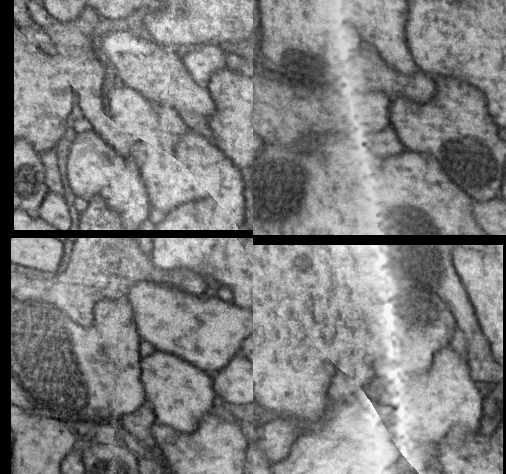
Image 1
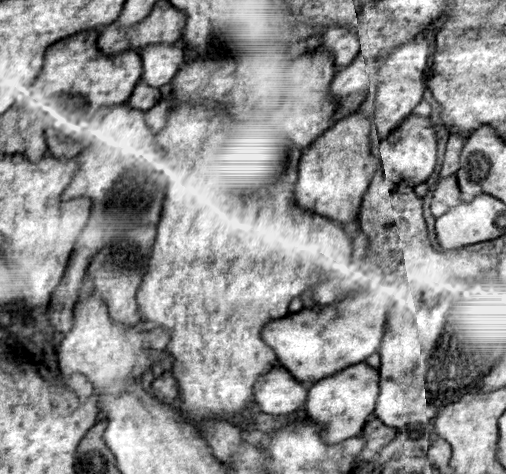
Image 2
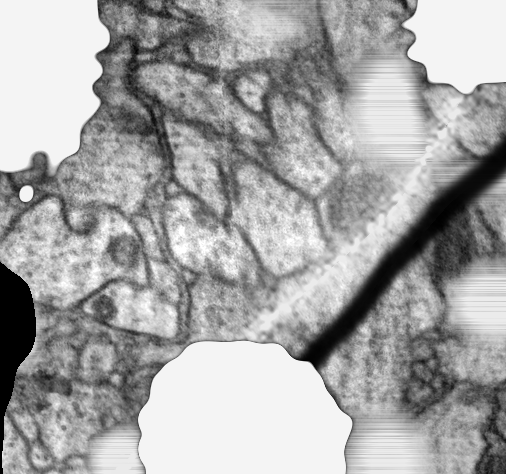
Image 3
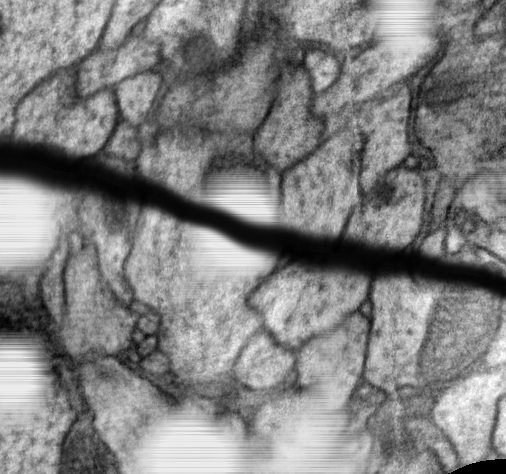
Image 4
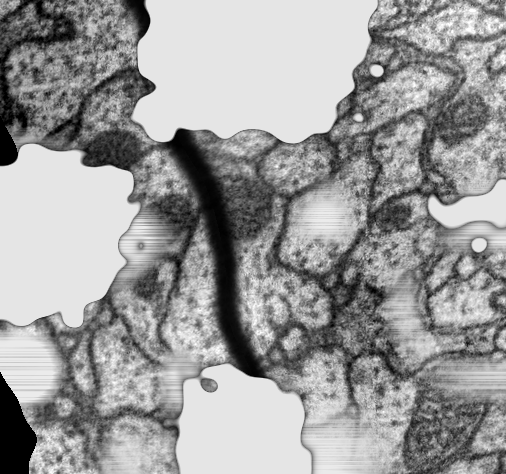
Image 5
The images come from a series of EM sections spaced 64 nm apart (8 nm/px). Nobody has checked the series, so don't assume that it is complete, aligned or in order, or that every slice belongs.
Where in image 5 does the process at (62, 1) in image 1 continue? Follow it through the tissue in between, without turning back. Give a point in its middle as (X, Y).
(435, 34)

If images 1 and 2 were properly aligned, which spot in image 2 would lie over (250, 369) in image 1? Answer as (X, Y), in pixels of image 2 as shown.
(269, 379)

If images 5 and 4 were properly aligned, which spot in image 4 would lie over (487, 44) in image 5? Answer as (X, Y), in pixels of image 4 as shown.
(473, 4)

